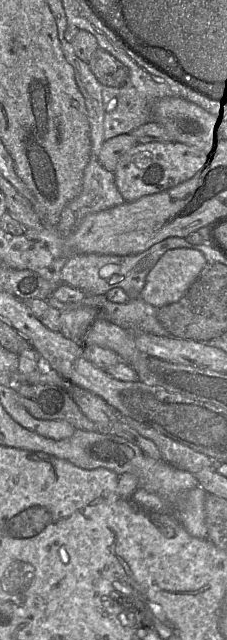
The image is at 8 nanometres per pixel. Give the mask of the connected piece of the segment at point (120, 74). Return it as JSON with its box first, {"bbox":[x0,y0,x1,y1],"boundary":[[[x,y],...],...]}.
{"bbox":[87,48,127,86],"boundary":[[[97,48],[87,64],[102,85],[120,86],[127,79],[126,67],[113,55],[102,48]]]}

